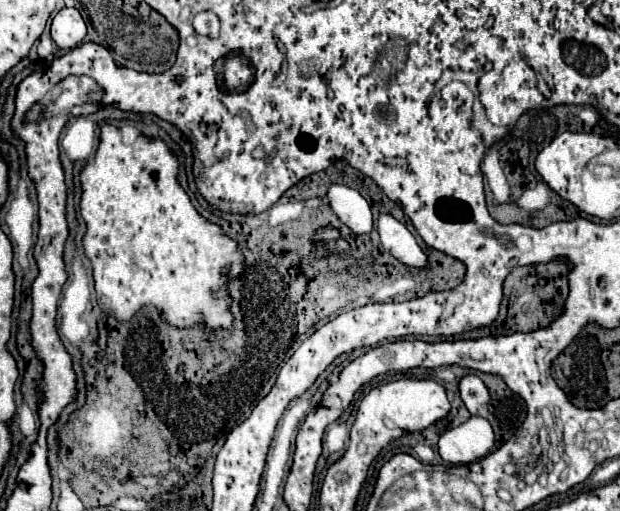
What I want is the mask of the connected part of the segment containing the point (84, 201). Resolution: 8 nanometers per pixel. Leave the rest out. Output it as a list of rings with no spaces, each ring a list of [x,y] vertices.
[[[103,124],[101,126],[101,144],[97,148],[97,154],[95,158],[85,166],[85,170],[81,172],[81,186],[83,186],[83,196],[81,196],[81,216],[85,218],[87,222],[87,234],[83,238],[83,248],[85,248],[85,254],[89,256],[91,260],[91,266],[93,266],[93,278],[95,278],[95,290],[99,296],[105,296],[109,302],[111,302],[111,312],[115,314],[117,320],[129,320],[141,306],[145,304],[153,304],[157,306],[163,316],[167,318],[169,324],[173,326],[179,326],[179,328],[187,328],[191,324],[197,324],[197,322],[203,322],[211,328],[229,328],[231,326],[231,314],[227,312],[227,304],[229,304],[229,294],[227,294],[227,276],[235,276],[243,270],[243,256],[237,248],[237,242],[223,236],[221,228],[207,222],[191,204],[189,196],[185,194],[185,190],[179,186],[177,182],[177,160],[175,156],[169,152],[169,148],[165,146],[165,142],[161,140],[147,140],[145,136],[139,136],[135,140],[135,144],[131,146],[125,146],[121,142],[121,134],[115,126],[111,124]]]

